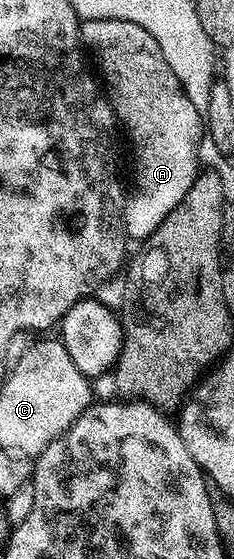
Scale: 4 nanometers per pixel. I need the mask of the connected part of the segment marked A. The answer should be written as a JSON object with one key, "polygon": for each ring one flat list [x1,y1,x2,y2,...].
{"polygon":[[118,19,81,20,80,39,83,48,91,56,92,53,96,56,95,68,99,80,112,103,123,136,125,133,132,144,133,189,128,202,122,205,122,229,129,238,146,239,160,226,162,219,166,219,166,215,170,215,170,211,174,211,174,207,186,199,186,191,190,191,194,179,201,172,200,140,205,140,206,137,204,118,194,103,190,103,186,91,176,78,174,66,166,63,166,55,162,55,158,39,154,39,154,35,150,35,144,25]]}

